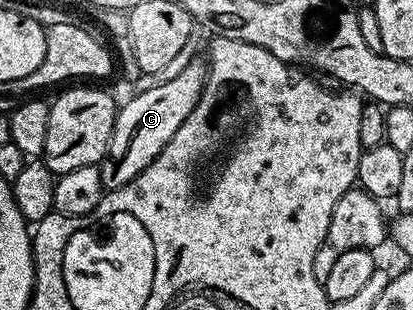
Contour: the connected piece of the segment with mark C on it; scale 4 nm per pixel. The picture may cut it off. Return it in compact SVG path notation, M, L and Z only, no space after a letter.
M202 58L187 63L172 79L147 87L140 95L135 95L127 104L118 108L111 140L107 146L108 155L104 157L99 172L107 191L116 191L121 185L133 181L169 145L173 133L181 129L185 117L193 113L197 101L207 84L208 64Z

